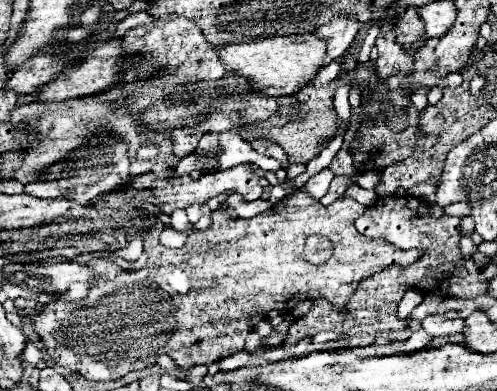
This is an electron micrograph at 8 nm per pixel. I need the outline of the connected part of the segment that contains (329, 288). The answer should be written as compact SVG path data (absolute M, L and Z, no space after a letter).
M298 190L254 218L228 218L228 212L218 208L210 214L212 224L206 230L196 230L192 236L188 236L188 242L178 250L160 244L158 236L164 230L164 224L156 224L144 236L144 252L148 262L142 270L128 272L106 258L88 262L96 266L100 282L96 282L88 296L76 304L46 304L42 312L32 318L34 330L44 340L48 352L54 352L56 340L62 340L62 336L52 334L56 330L54 318L58 316L84 316L82 320L86 332L92 334L132 334L140 330L144 332L144 368L152 366L158 354L172 356L182 368L212 362L220 356L230 356L244 348L248 333L270 310L284 314L290 312L292 300L316 302L326 298L338 310L346 312L346 304L362 278L368 278L392 264L406 268L420 258L420 250L400 250L388 244L384 238L368 238L360 234L354 226L354 220L362 216L364 210L366 206L348 196L340 196L330 206L324 206L312 200L306 192Z

